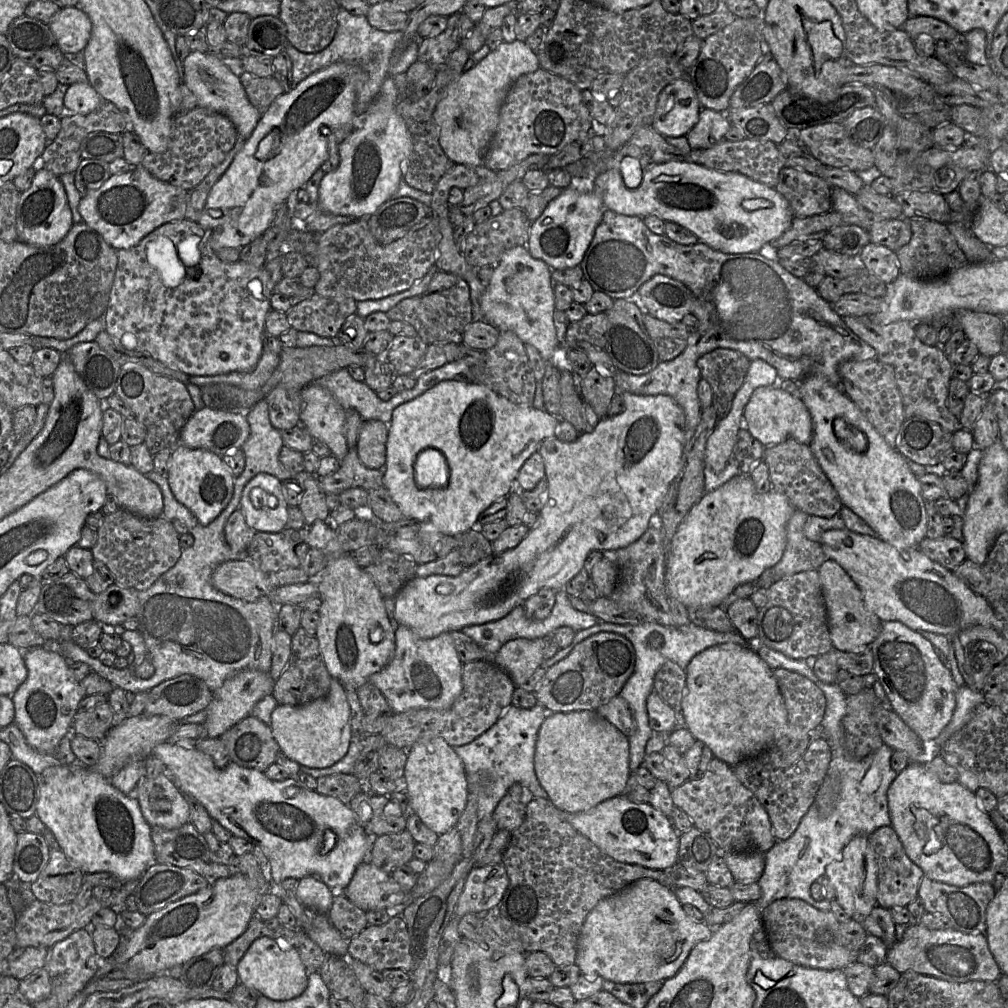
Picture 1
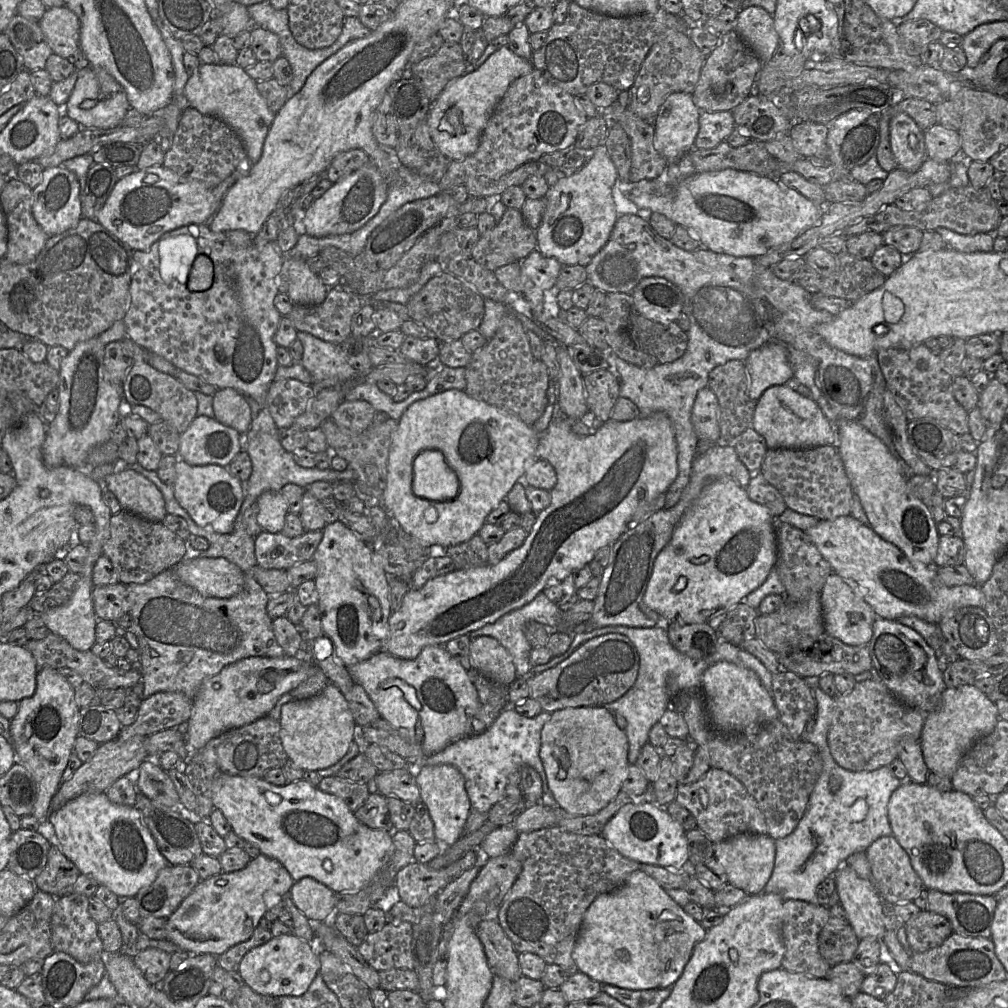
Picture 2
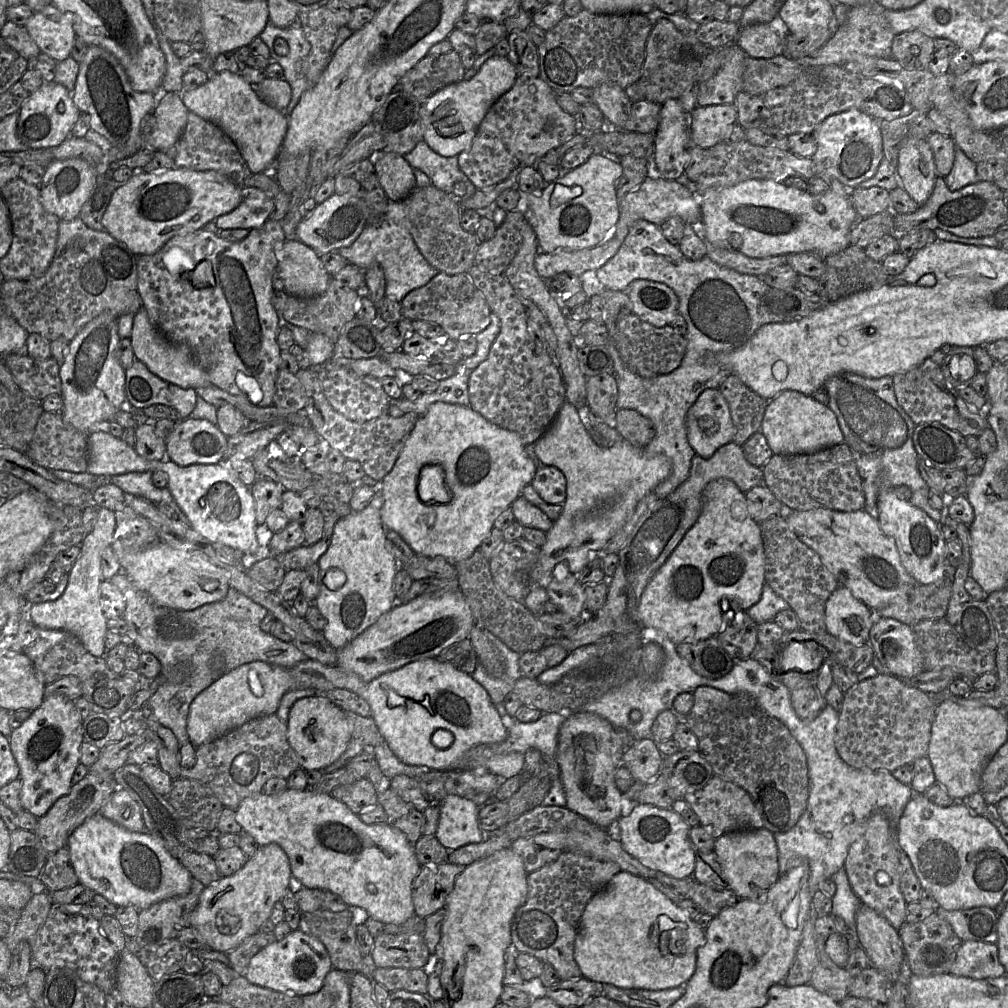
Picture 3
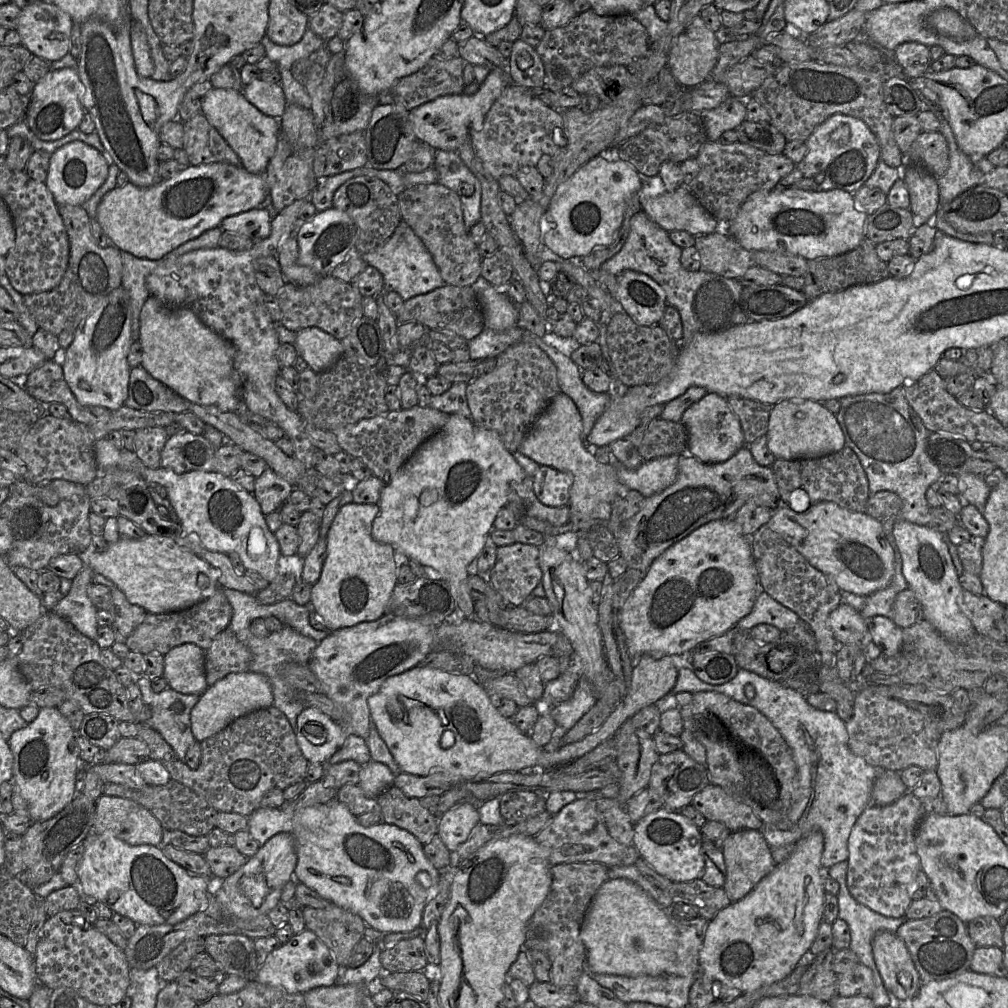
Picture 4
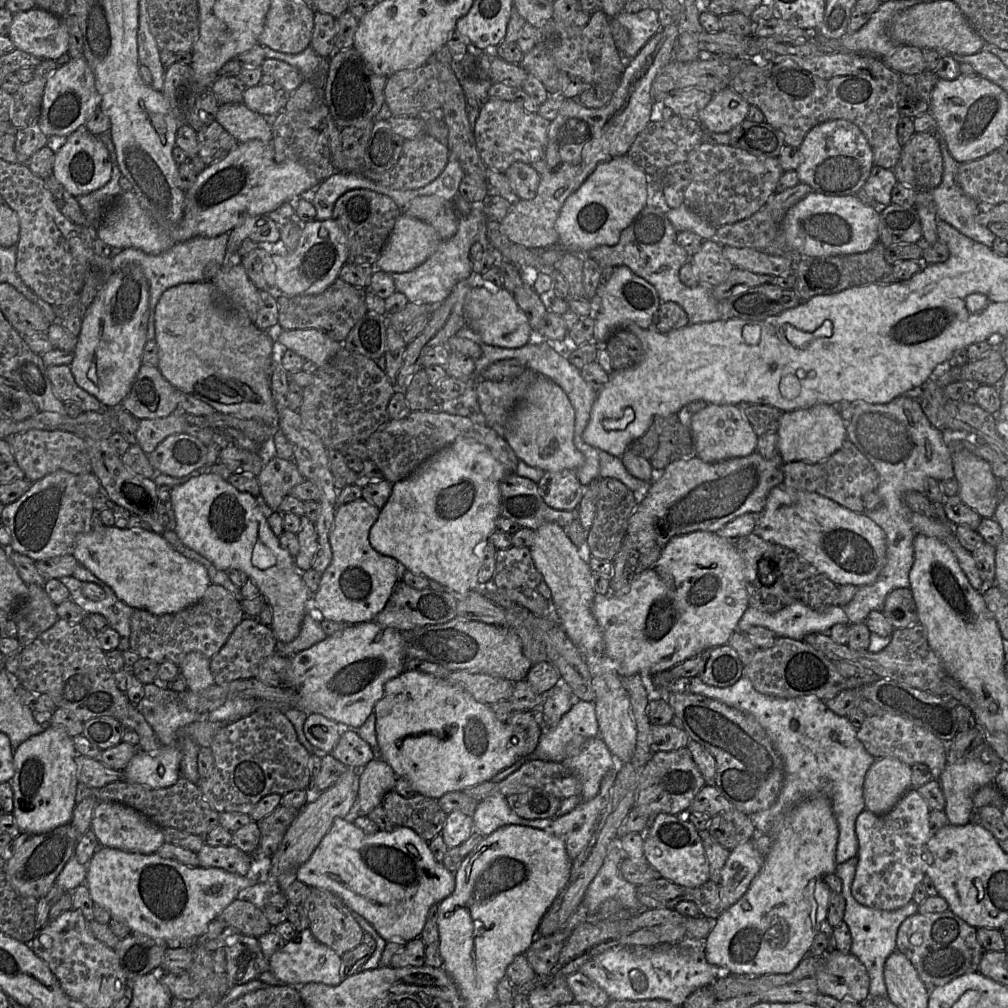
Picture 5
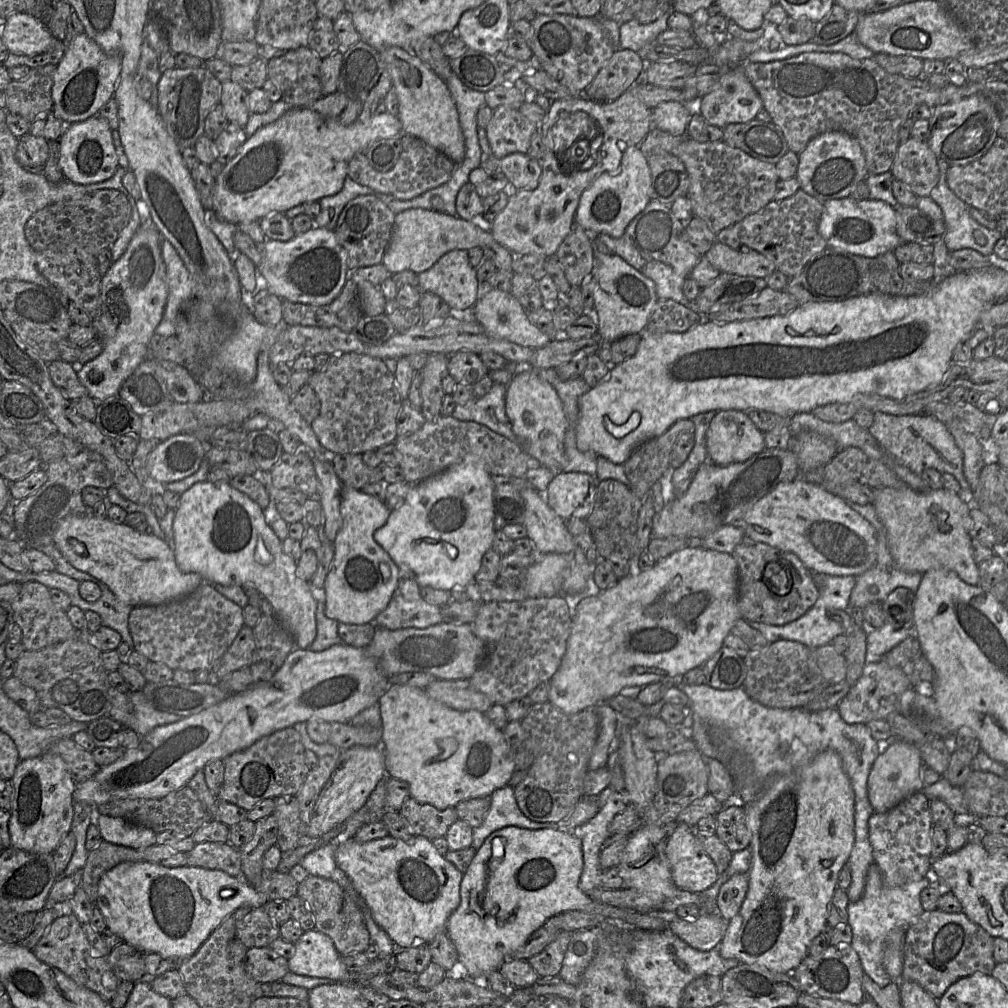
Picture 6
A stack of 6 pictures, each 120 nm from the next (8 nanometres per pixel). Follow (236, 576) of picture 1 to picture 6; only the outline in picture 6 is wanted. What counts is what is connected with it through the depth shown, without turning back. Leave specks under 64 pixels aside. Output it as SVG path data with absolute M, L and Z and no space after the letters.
M91 511L60 520L53 532L53 543L73 567L102 581L120 601L132 607L160 605L184 598L204 582L200 575L185 573L178 568L174 552L166 540L140 533L125 523L117 524L107 517L98 518Z

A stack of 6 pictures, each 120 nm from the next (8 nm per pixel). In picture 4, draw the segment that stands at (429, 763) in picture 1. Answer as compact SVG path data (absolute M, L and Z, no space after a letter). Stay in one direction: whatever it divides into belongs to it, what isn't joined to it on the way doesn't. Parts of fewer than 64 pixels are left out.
M459 803L439 816L437 834L450 852L464 843L480 824L478 806Z

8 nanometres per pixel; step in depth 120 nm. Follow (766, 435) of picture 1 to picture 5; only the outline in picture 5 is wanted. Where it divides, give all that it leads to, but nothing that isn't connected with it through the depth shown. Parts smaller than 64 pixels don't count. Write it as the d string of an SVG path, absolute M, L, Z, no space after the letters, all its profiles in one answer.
M817 404L807 409L785 412L777 431L779 455L784 463L806 462L817 464L830 458L847 439L844 420L838 410L829 404Z

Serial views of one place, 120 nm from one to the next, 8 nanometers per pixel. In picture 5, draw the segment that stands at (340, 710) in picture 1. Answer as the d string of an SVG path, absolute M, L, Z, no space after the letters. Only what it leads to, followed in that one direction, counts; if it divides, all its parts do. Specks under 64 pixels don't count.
M310 713L305 720L303 731L312 746L329 754L337 745L343 729L321 714Z

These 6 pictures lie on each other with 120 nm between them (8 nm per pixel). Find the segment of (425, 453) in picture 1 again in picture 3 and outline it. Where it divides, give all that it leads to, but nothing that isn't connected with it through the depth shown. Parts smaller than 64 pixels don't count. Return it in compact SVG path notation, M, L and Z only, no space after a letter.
M440 465L424 466L419 474L417 494L423 503L447 503L450 491L445 485L444 470Z

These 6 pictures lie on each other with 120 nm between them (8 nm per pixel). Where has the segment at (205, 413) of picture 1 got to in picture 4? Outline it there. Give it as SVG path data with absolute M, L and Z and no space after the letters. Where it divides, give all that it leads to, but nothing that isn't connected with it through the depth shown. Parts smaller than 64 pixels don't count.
M189 431L169 437L161 451L161 467L177 474L213 471L216 449L204 437Z

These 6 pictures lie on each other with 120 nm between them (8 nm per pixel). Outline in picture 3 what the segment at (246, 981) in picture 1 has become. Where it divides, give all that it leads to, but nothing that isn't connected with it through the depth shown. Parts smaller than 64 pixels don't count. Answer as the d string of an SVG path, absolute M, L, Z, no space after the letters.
M298 928L256 953L250 960L244 977L252 984L302 997L318 992L332 969L330 956L323 943L305 929Z

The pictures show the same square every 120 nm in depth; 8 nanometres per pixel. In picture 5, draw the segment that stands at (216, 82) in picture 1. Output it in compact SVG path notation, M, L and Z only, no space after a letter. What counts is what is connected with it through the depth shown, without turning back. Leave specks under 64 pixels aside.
M244 103L219 106L216 119L238 143L260 140L269 143L273 137L272 125L264 116L253 112Z

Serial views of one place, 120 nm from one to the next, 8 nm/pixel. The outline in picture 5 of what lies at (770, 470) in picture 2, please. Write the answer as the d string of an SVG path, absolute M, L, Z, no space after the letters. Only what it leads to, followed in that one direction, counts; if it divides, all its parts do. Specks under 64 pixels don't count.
M846 439L840 449L823 462L817 464L801 461L786 463L782 485L794 491L820 494L854 512L863 513L865 511L863 496L876 491L878 483L879 476L874 466L852 442Z

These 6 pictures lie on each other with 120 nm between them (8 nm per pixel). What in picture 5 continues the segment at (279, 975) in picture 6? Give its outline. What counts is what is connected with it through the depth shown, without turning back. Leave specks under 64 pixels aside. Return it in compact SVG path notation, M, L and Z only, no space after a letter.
M234 935L226 939L226 976L230 985L245 984L258 979L263 972L269 971L269 960L263 955L257 938Z

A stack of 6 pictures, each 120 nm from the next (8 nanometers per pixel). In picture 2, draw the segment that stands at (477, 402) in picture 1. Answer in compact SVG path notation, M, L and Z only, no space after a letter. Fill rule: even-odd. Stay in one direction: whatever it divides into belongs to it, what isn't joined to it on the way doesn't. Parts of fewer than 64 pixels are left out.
M449 389L412 403L398 420L393 435L388 472L384 482L384 508L398 521L403 531L416 538L423 546L457 545L479 533L487 516L496 509L515 483L522 482L528 466L536 459L540 436L532 426L526 425L516 415L469 396L465 391ZM423 450L439 450L459 481L457 495L449 500L430 501L415 496L412 492L413 461ZM428 507L435 507L438 518L430 523L424 518Z

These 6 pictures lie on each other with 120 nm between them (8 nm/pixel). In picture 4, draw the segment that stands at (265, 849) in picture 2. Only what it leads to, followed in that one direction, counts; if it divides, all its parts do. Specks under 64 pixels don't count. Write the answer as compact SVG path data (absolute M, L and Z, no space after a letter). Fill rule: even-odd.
M337 798L300 809L259 807L248 816L247 830L260 846L278 833L291 834L297 853L294 870L296 881L318 892L329 902L358 915L366 924L383 934L410 932L420 926L426 904L437 895L441 871L427 859L423 844L415 836L385 822L370 827L361 826L356 816ZM421 871L430 877L431 884L428 888L416 879Z

